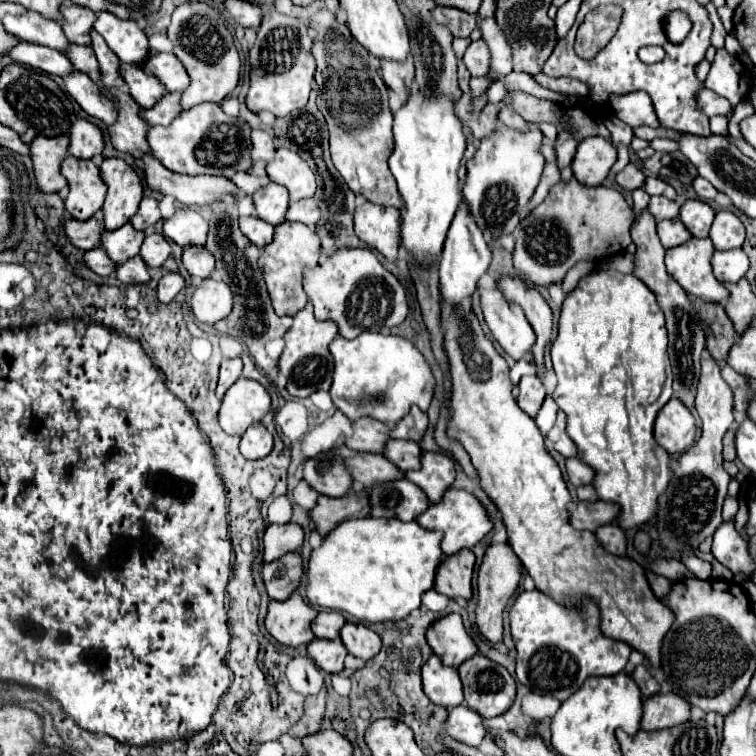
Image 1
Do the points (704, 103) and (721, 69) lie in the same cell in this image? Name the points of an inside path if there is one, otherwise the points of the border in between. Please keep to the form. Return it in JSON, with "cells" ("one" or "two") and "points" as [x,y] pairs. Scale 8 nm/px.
{"cells":"two","points":[[703,87],[726,98],[733,107]]}

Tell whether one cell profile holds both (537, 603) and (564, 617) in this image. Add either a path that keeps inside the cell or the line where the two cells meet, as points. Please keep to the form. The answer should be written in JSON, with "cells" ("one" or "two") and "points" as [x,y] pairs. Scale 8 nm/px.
{"cells":"one","points":[[545,616]]}

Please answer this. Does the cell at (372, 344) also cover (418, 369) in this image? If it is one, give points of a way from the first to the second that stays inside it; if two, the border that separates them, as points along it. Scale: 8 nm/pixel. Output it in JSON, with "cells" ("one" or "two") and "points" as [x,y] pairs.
{"cells":"one","points":[[395,361]]}

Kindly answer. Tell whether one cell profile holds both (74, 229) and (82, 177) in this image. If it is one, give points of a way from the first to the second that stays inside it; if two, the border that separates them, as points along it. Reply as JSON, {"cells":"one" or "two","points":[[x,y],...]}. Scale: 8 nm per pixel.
{"cells":"two","points":[[69,217],[75,218],[76,220],[84,221],[88,220],[88,218],[91,218],[98,210],[101,210]]}

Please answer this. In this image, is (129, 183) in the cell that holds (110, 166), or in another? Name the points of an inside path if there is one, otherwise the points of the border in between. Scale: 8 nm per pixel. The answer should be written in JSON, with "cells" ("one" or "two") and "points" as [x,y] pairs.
{"cells":"one","points":[[110,176],[123,185]]}

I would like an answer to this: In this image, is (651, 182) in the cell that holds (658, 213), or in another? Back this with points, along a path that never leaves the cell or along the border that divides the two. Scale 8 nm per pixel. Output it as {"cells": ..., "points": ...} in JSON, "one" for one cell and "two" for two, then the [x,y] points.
{"cells":"two","points":[[651,197],[665,196],[673,201],[680,200]]}

